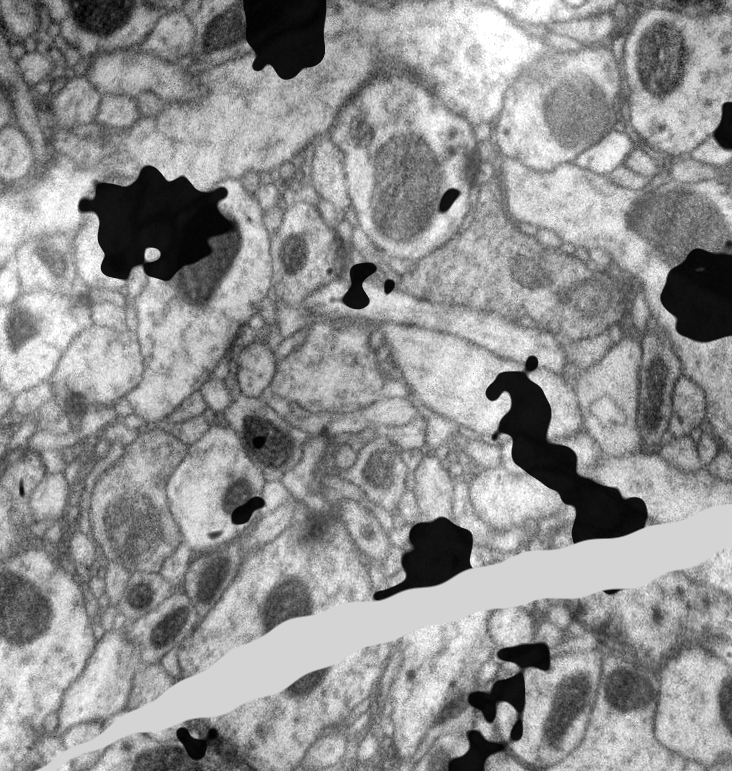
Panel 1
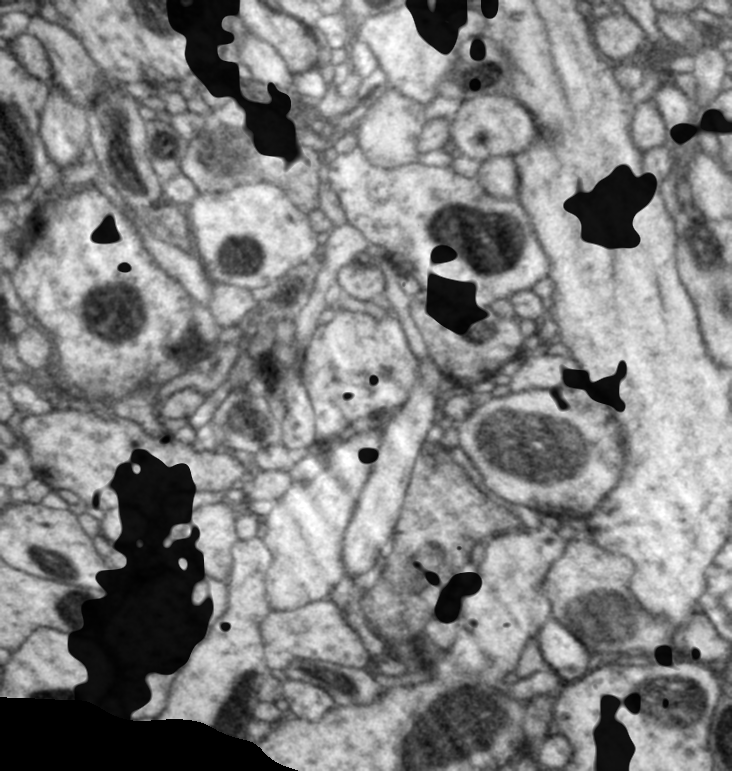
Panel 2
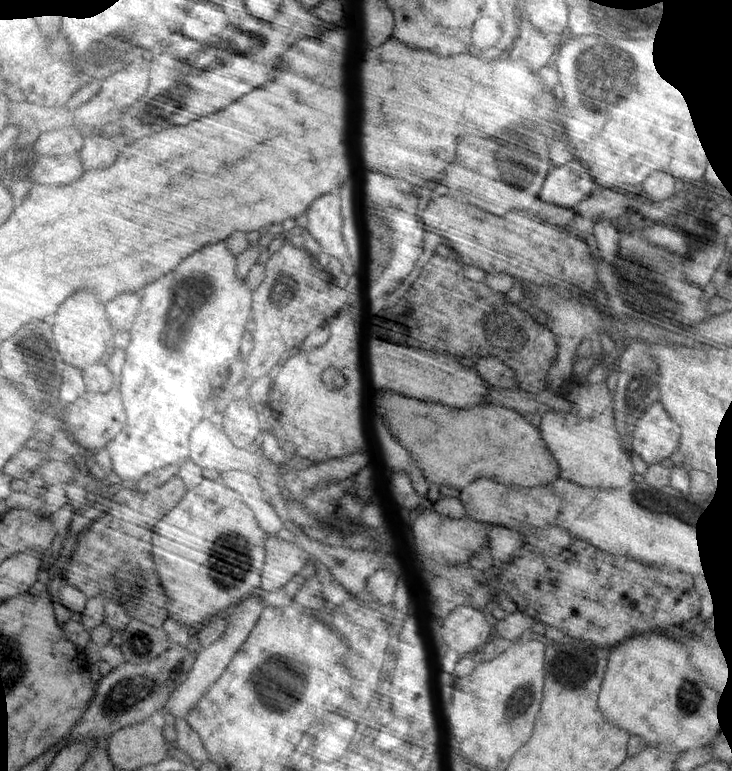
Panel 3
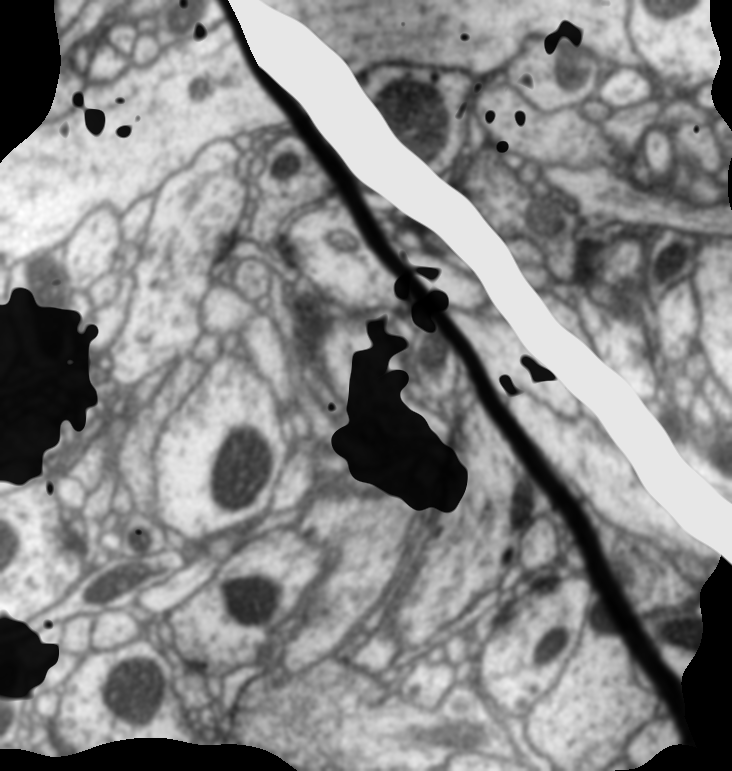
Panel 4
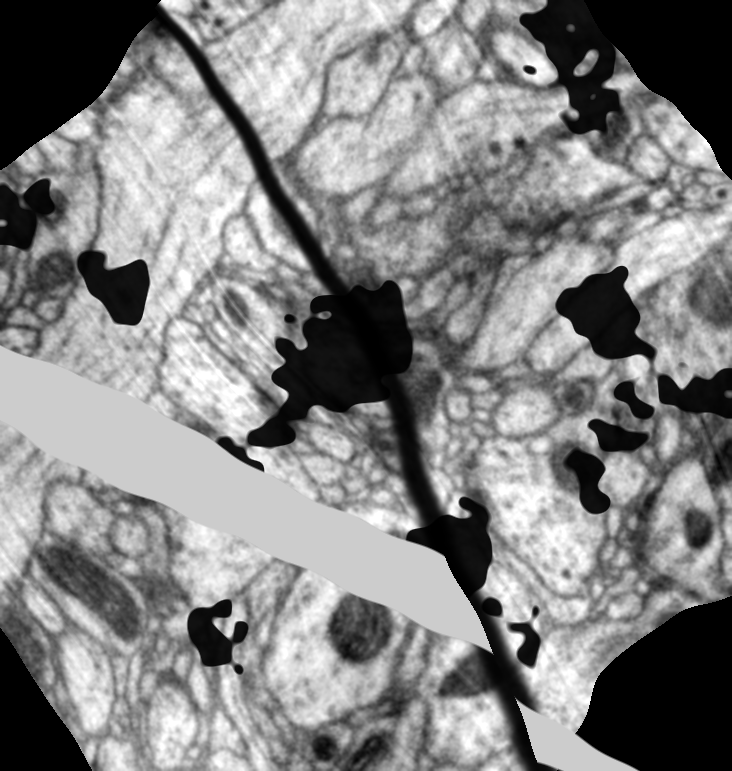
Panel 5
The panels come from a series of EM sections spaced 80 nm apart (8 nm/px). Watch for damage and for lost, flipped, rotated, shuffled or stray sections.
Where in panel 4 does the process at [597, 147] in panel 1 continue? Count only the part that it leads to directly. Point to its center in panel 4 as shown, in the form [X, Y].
[625, 87]

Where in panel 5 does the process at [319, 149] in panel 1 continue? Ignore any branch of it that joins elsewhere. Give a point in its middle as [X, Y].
[238, 238]

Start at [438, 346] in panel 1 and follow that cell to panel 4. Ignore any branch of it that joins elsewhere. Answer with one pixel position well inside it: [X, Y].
[496, 354]

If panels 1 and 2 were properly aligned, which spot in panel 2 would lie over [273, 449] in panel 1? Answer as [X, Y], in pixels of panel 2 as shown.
[284, 295]

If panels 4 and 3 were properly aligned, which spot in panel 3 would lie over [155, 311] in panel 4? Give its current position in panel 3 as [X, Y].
[149, 419]

